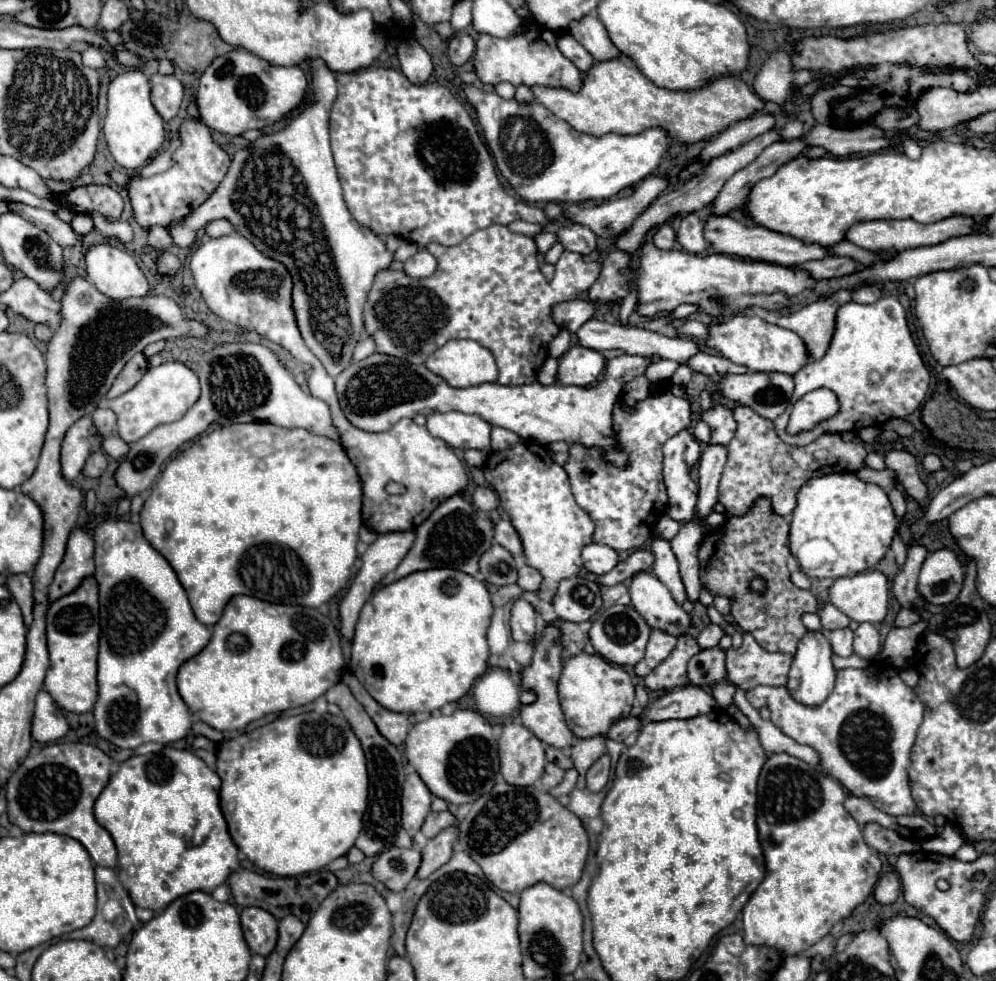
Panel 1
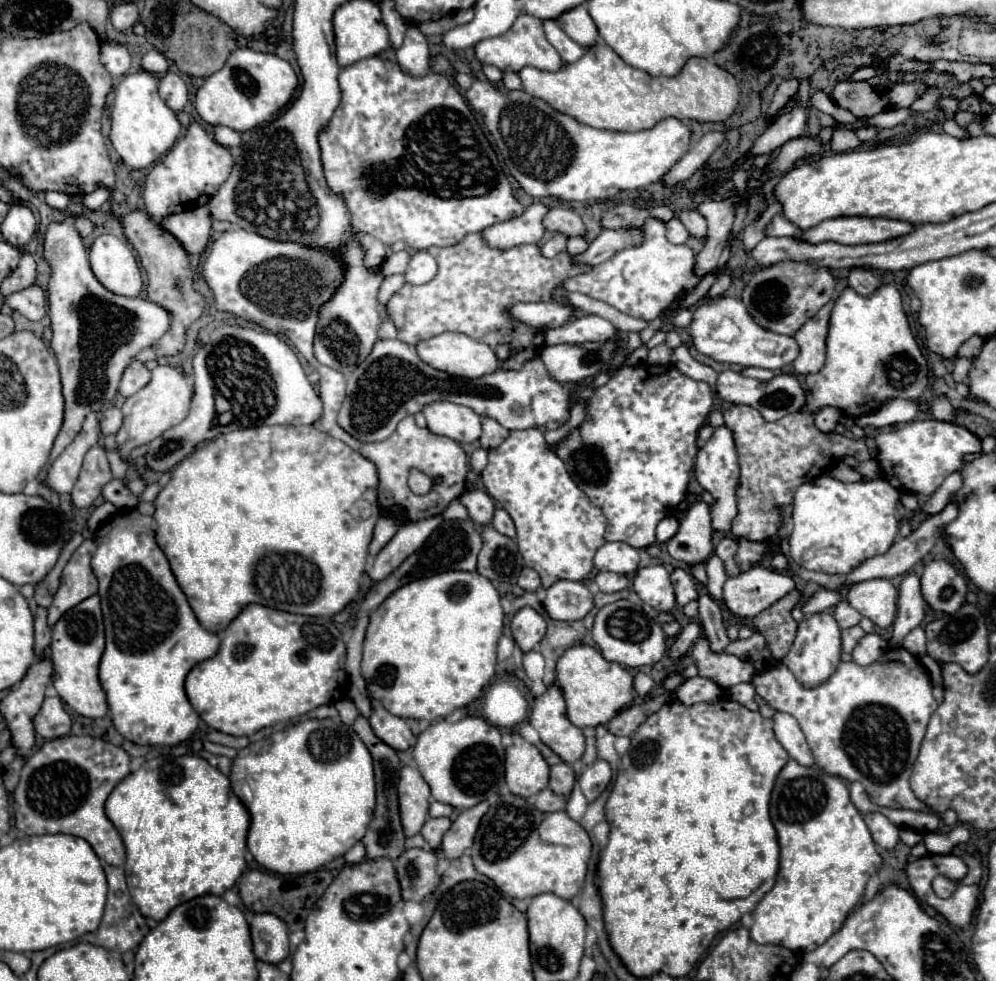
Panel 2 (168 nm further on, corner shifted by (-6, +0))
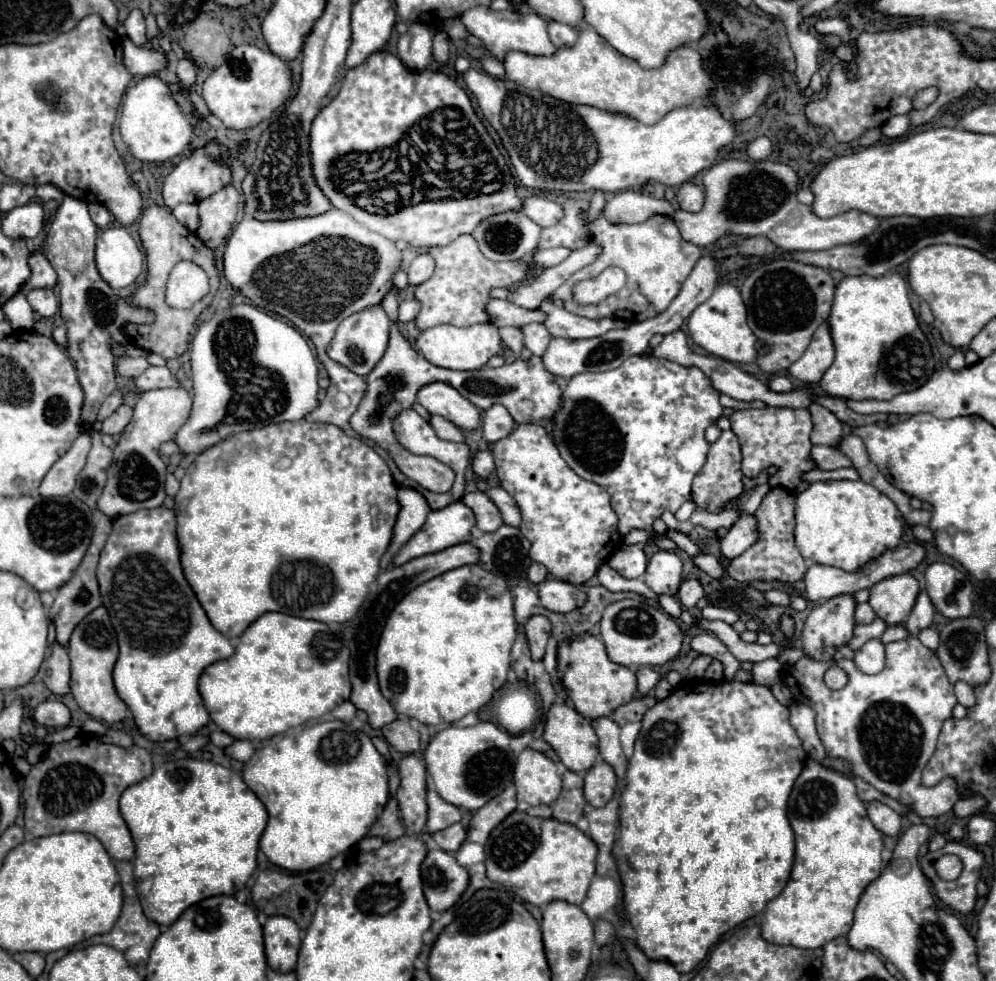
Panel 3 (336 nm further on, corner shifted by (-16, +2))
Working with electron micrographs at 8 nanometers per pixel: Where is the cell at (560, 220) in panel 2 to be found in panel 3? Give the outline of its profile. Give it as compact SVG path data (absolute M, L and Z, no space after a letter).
M532 195L532 197L526 197L522 201L522 209L520 209L526 217L530 217L532 221L536 221L540 227L550 227L554 223L558 223L564 215L560 203L556 201L550 201L546 197L540 197L540 195Z

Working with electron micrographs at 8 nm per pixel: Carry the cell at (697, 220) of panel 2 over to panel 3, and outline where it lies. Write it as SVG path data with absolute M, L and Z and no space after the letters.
M686 181L684 185L680 185L678 193L676 193L676 203L680 209L684 211L690 211L690 213L696 213L702 209L702 203L704 203L704 191L692 183L692 181Z

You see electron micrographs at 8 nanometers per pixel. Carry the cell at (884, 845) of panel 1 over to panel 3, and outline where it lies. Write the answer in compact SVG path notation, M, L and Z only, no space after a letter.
M870 801L866 805L866 811L868 811L868 817L870 821L876 825L876 829L884 835L898 835L900 833L900 827L902 827L902 817L890 809L888 805L880 803L880 801Z

